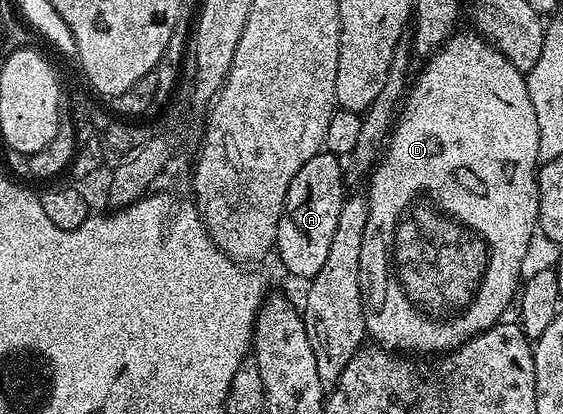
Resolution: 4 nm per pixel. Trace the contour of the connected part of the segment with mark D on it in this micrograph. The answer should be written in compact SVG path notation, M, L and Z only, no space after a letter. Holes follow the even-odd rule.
M473 31L459 33L460 32L457 32L455 35L449 37L447 45L443 46L439 51L433 52L431 56L425 60L429 61L425 63L424 70L417 75L416 82L414 82L415 77L411 82L410 88L406 93L406 100L403 102L402 108L399 110L398 116L395 118L394 124L391 127L390 136L386 141L386 148L383 150L382 156L375 163L370 179L370 182L372 181L370 189L366 191L368 199L368 218L366 219L366 231L362 239L362 259L360 260L360 290L364 296L364 328L367 336L371 338L371 340L372 337L376 340L373 342L378 343L379 348L389 351L407 351L412 355L446 353L449 349L456 349L462 343L466 343L474 335L486 331L491 325L497 324L497 322L505 316L504 308L506 308L511 301L513 304L514 298L517 296L518 286L522 281L520 268L523 267L524 260L528 257L528 244L532 241L532 233L534 237L539 193L537 174L542 162L538 155L538 119L534 116L534 103L530 101L528 82L525 74L520 73L518 67L514 67L514 63L510 63L510 59L506 59L506 55L502 55L495 45L492 45L488 40L484 40L479 33ZM496 221L516 221L516 225L496 225Z

